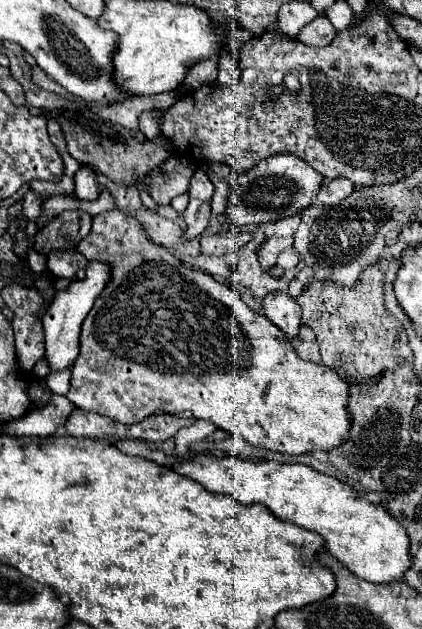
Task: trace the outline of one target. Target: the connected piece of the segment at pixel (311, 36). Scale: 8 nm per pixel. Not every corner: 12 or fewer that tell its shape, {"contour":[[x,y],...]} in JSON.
{"contour":[[316,17],[300,31],[298,39],[324,47],[336,37],[336,29],[324,17]]}

